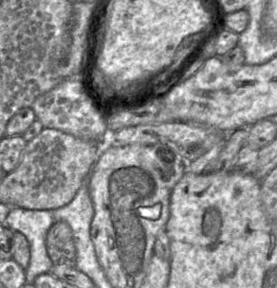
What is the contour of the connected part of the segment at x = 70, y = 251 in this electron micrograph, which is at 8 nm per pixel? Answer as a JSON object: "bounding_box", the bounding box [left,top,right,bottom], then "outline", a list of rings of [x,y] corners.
{"bounding_box":[46,221,76,267],"outline":[[[63,221],[55,222],[46,236],[46,250],[53,265],[75,267],[76,249],[70,226]]]}

